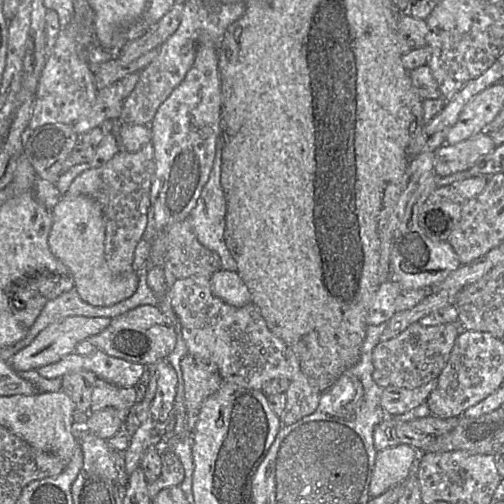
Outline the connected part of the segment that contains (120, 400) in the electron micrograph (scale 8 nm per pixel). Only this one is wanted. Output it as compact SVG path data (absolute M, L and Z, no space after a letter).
M96 379L91 396L91 412L112 407L125 422L130 409L136 403L134 387L119 387L104 380Z

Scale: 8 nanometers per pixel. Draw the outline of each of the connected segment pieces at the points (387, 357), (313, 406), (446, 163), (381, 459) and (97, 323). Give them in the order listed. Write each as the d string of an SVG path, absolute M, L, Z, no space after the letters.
M415 322L397 336L379 342L374 347L372 351L374 368L385 373L392 386L407 389L420 387L438 378L450 357L460 331L462 330L456 323L423 326Z
M300 370L290 381L286 394L286 405L279 417L282 425L291 425L314 413L319 405L321 392L312 385Z
M487 130L456 144L444 144L434 152L433 171L437 176L445 177L469 170L495 148L496 145Z
M401 443L378 451L369 484L370 498L378 497L405 481L420 453L410 445Z
M71 316L61 318L44 328L34 340L19 350L9 361L15 372L38 370L39 368L58 362L66 355L73 353L78 343L90 336L97 335L111 323L109 317Z

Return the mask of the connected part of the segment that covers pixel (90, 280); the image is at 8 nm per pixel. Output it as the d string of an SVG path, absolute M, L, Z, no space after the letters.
M61 195L51 209L53 224L48 245L53 255L66 265L81 299L93 306L110 306L131 297L138 288L137 271L113 274L105 260L105 219L95 199L79 195Z

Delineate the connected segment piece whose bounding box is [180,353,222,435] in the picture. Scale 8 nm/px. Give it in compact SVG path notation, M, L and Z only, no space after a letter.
M187 353L180 362L184 381L186 431L194 433L202 404L220 387L222 378L212 361Z

